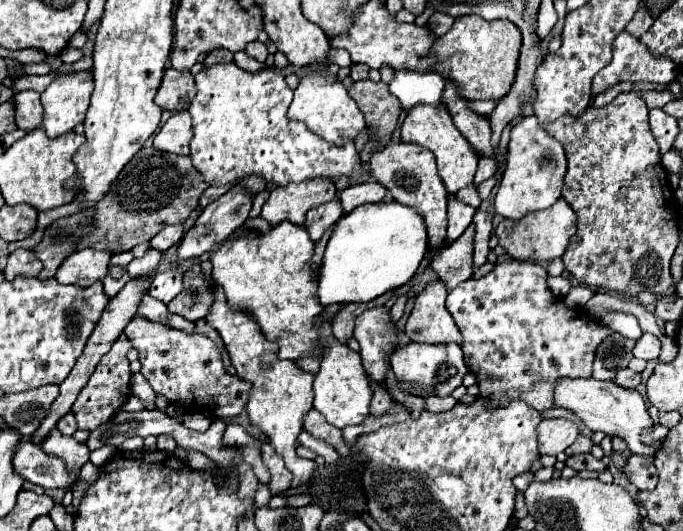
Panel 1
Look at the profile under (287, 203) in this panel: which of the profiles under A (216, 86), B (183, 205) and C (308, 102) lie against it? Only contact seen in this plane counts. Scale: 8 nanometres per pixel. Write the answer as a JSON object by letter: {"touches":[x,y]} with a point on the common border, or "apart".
{"A":{"touches":[306,180]},"B":"apart","C":"apart"}

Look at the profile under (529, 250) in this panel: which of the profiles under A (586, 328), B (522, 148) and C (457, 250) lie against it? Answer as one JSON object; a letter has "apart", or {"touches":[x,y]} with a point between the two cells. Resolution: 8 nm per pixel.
{"A":{"touches":[526,260]},"B":{"touches":[532,211]},"C":"apart"}

